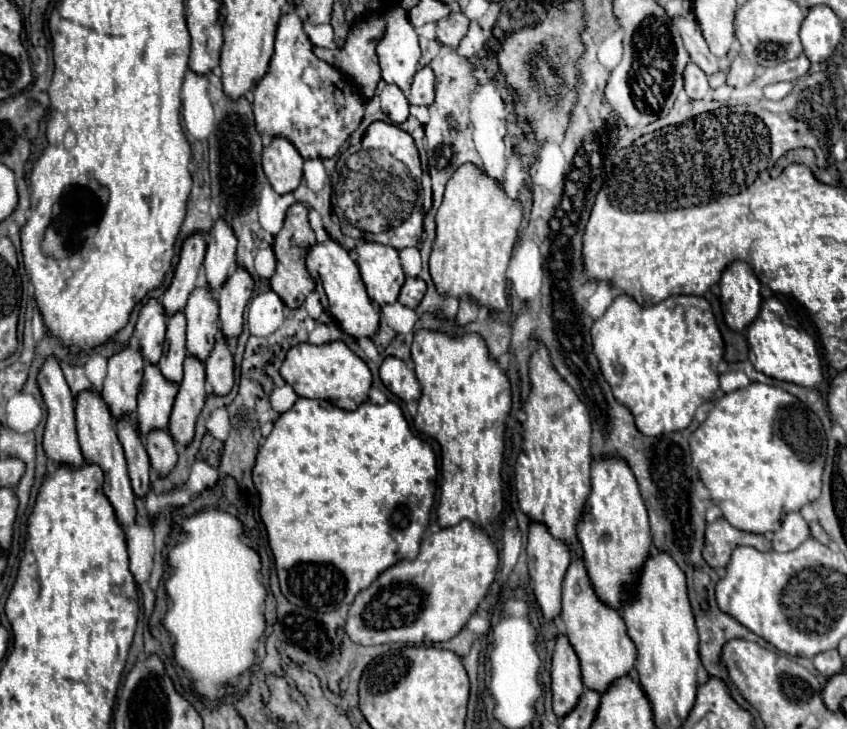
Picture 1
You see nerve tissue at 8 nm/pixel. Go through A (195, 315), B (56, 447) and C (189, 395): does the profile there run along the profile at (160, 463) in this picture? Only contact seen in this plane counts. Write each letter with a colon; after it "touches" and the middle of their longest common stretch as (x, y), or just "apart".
A: apart
B: apart
C: touches (172, 438)

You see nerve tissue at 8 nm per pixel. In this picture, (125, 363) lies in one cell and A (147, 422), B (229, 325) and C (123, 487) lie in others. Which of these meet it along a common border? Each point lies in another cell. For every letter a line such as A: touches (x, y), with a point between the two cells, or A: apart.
A: touches (138, 389)
B: apart
C: touches (107, 408)

